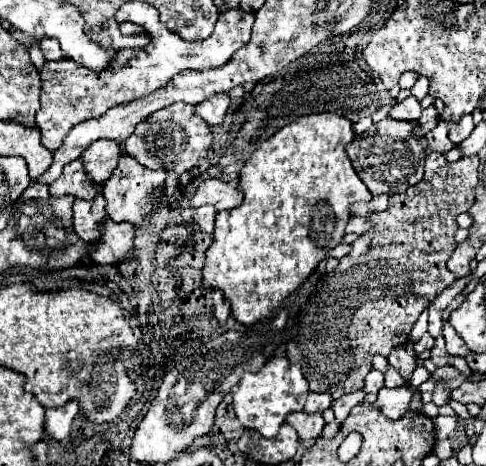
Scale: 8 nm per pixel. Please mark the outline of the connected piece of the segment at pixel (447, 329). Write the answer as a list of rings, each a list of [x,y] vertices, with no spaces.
[[[446,321],[443,325],[443,337],[449,354],[464,358],[470,353],[467,345],[459,337],[449,321]]]

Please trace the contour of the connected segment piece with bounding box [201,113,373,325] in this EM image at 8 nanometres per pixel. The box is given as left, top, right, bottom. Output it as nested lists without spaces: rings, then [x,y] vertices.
[[[313,113],[313,115],[305,115],[301,119],[297,119],[295,123],[291,125],[285,125],[279,133],[275,133],[273,137],[269,137],[267,141],[261,143],[261,147],[249,157],[249,161],[245,163],[241,175],[239,175],[239,189],[243,191],[245,199],[239,207],[235,209],[229,209],[229,211],[223,211],[217,215],[217,221],[215,221],[215,241],[211,243],[211,247],[207,249],[205,253],[205,265],[203,265],[203,283],[201,287],[203,289],[219,289],[223,291],[225,299],[229,301],[231,305],[231,315],[241,323],[241,325],[253,325],[261,319],[269,319],[273,317],[273,313],[283,305],[283,301],[319,267],[319,263],[323,259],[329,257],[329,251],[333,247],[337,247],[341,243],[341,239],[345,237],[345,225],[349,223],[351,219],[351,205],[355,201],[371,201],[371,193],[369,189],[363,185],[363,181],[357,177],[355,169],[351,167],[351,161],[345,153],[345,147],[353,141],[353,125],[349,119],[345,117],[339,117],[335,113]]]

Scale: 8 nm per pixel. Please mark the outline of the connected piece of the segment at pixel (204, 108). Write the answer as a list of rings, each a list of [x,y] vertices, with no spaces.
[[[219,93],[219,95],[213,95],[211,99],[199,103],[195,107],[195,113],[199,117],[203,117],[209,125],[221,125],[227,115],[227,109],[229,109],[229,95]]]

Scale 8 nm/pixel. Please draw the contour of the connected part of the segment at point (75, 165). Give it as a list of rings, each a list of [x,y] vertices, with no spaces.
[[[81,159],[71,161],[63,169],[63,175],[57,181],[53,181],[49,187],[51,187],[53,197],[73,195],[73,197],[79,197],[79,199],[89,199],[89,197],[97,197],[99,191],[101,191],[99,183],[95,183],[89,175],[85,175]]]

